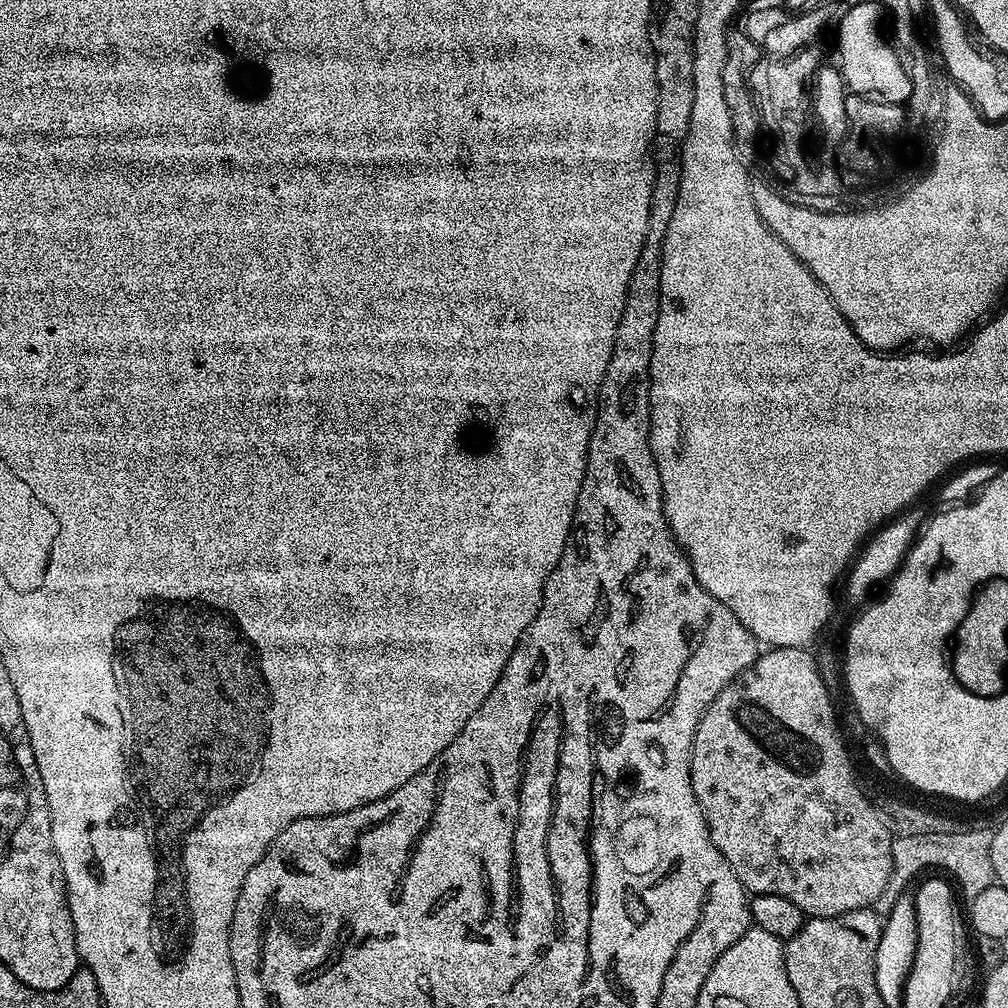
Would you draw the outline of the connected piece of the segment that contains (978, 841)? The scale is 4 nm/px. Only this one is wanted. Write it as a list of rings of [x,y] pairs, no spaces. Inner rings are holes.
[[[972,828],[969,832],[957,830],[954,832],[943,832],[942,834],[914,834],[913,836],[896,836],[892,842],[892,873],[890,882],[886,882],[886,890],[878,894],[874,910],[881,918],[887,917],[894,908],[895,900],[909,887],[911,880],[919,874],[923,868],[945,868],[949,877],[956,876],[955,883],[960,883],[959,891],[965,892],[968,898],[982,894],[995,881],[994,866],[990,858],[990,846],[992,845],[992,832],[984,828]]]

